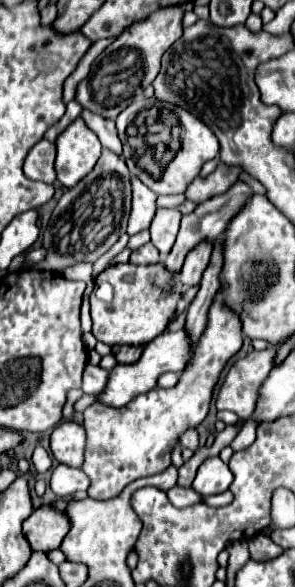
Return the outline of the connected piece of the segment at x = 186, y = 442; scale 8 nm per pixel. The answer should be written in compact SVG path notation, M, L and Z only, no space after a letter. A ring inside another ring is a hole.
M189 428L189 432L183 432L181 434L181 446L183 448L189 448L189 450L197 450L197 442L199 442L199 434L197 434L197 430L195 428Z

